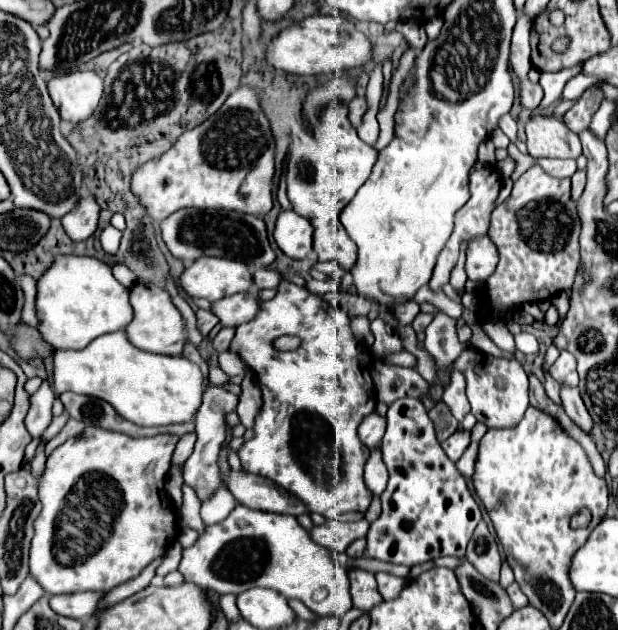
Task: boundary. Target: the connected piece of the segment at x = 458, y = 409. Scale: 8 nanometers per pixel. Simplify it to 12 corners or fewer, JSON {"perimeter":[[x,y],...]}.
{"perimeter":[[452,372],[450,388],[444,390],[442,402],[452,416],[462,422],[470,412],[464,394],[466,386],[460,372]]}

